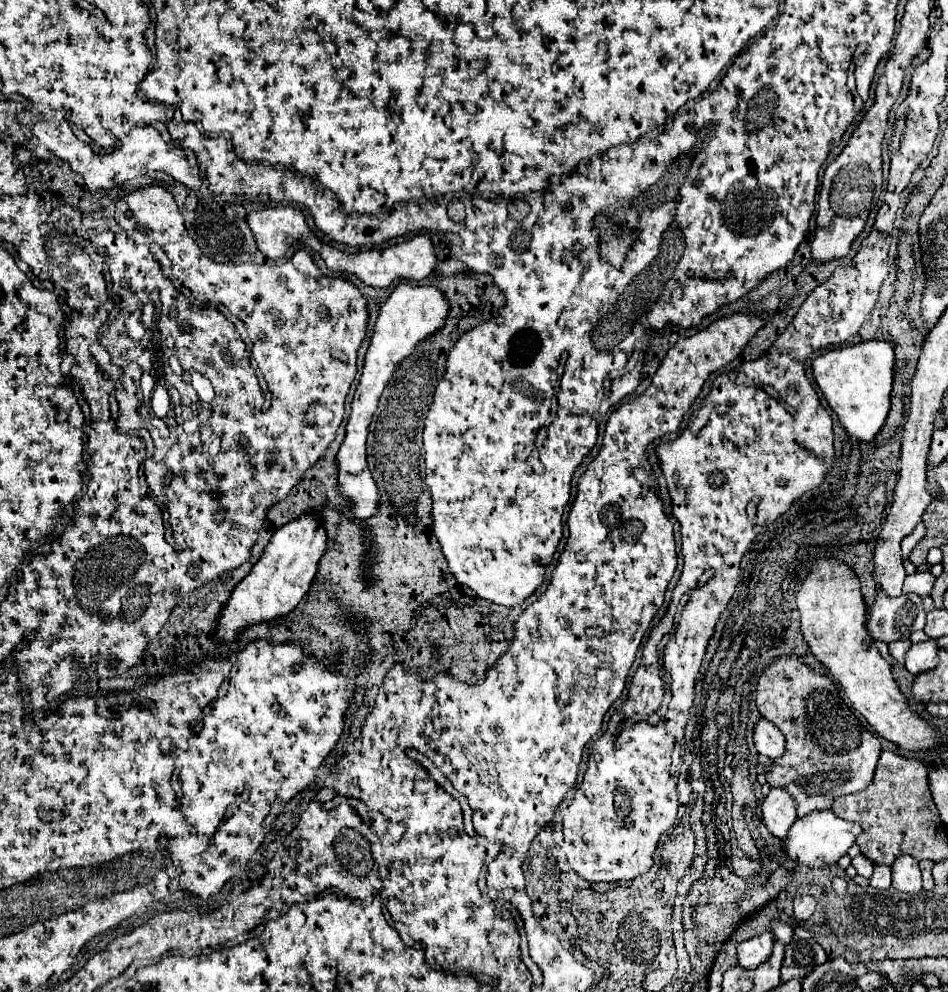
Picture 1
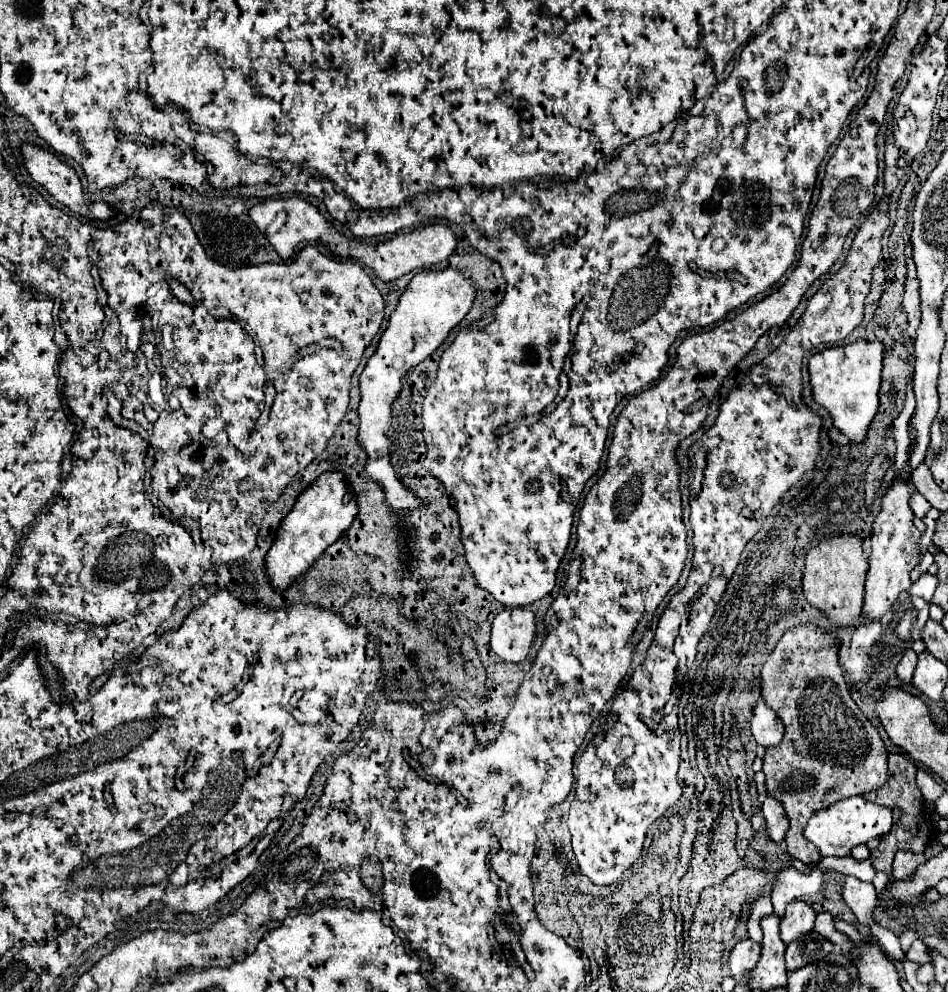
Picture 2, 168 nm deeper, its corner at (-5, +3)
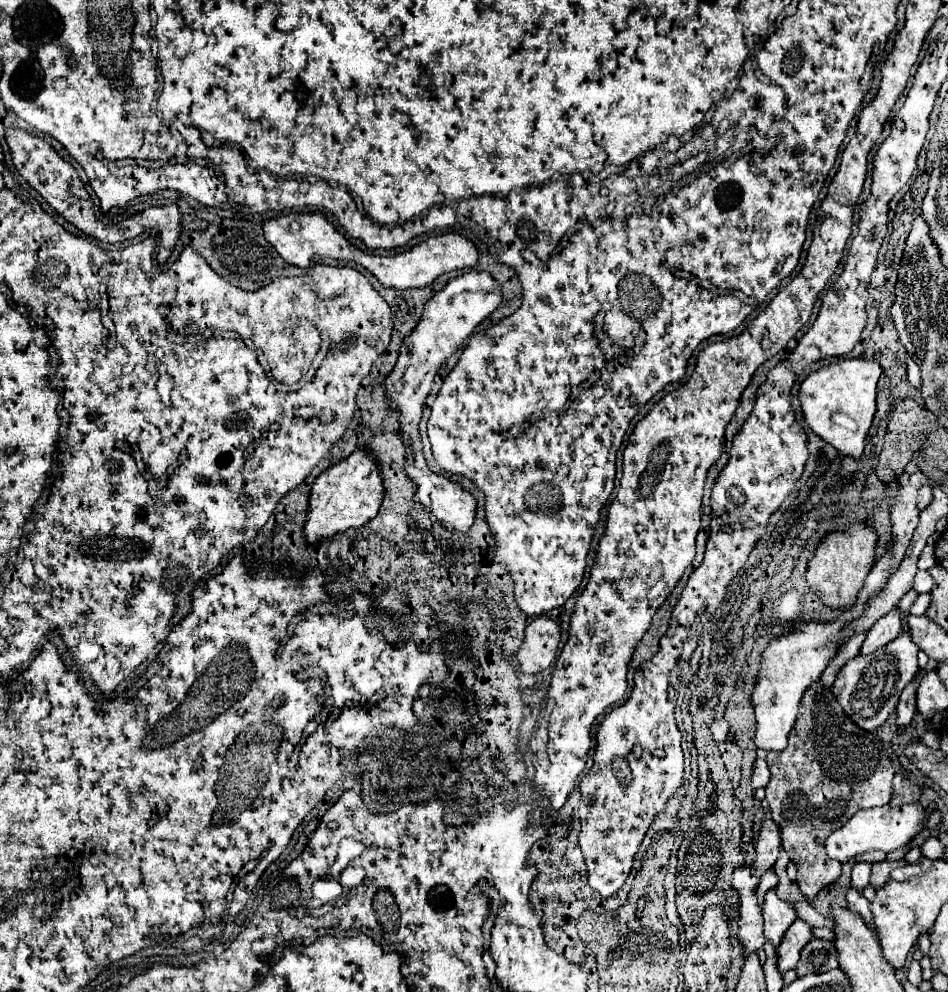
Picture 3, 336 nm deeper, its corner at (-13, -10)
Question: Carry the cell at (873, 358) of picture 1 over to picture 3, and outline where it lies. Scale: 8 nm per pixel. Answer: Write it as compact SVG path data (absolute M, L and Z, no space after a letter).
M848 358L812 372L800 386L800 402L806 424L838 452L860 458L864 452L866 434L876 414L876 384L882 376L882 366L876 360Z

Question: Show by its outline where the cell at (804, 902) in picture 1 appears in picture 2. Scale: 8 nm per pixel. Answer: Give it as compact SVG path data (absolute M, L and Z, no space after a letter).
M794 901L786 907L784 919L780 923L780 939L790 943L792 939L812 931L814 927L814 909L806 901Z

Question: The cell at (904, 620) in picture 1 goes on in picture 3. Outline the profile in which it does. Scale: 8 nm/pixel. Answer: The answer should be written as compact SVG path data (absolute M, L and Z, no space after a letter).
M904 628L896 640L886 644L884 648L868 654L868 656L854 656L846 662L846 666L836 674L832 692L842 704L844 712L864 730L874 730L886 722L886 718L896 710L900 692L918 672L918 654L920 648L912 642L912 634Z

